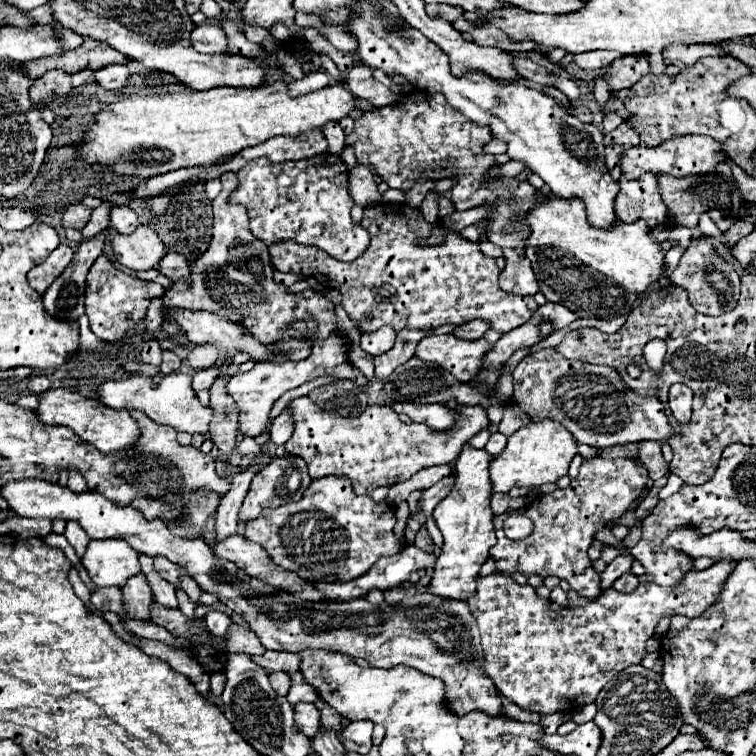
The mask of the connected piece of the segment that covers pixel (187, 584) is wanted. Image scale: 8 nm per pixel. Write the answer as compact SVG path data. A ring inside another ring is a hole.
M180 569L180 573L182 573L182 589L188 593L188 597L190 597L194 603L198 603L198 597L200 597L202 589L200 589L200 587L186 575L184 569Z

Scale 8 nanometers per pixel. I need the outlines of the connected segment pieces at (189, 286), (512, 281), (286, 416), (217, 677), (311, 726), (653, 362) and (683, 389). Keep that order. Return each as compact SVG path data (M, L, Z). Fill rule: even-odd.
M224 173L220 177L222 181L222 193L214 199L214 237L212 237L212 257L200 257L190 263L190 279L188 281L176 281L164 295L166 307L176 309L206 309L212 313L218 313L220 317L234 321L242 327L252 329L252 335L264 343L270 345L272 341L298 333L290 327L296 319L316 317L318 321L318 333L316 337L310 337L310 341L326 339L336 329L336 315L334 305L318 291L304 291L304 297L294 297L286 293L284 285L276 285L272 279L272 265L270 257L266 255L266 245L258 241L250 229L248 229L248 213L242 205L232 205L230 195L236 189L236 173ZM242 245L242 247L238 247ZM264 253L264 255L262 255Z
M410 91L394 105L364 111L354 123L354 131L346 137L344 147L352 147L356 163L374 169L392 189L408 191L412 189L412 183L420 179L454 179L450 193L456 209L474 209L480 205L494 207L488 217L486 237L504 251L506 267L500 273L500 287L514 295L536 295L538 281L524 253L526 237L530 235L526 209L534 209L534 201L544 201L546 195L528 181L518 181L516 177L488 179L486 173L498 165L494 155L484 153L484 145L490 139L486 127L474 125L468 117L462 117L462 113L448 105L440 95Z
M284 409L270 425L270 437L276 445L286 445L286 441L292 437L294 433L294 419L290 409Z
M214 673L210 677L210 691L212 691L212 695L220 697L222 689L224 689L224 683L226 683L226 675L224 673Z
M296 703L294 721L306 737L314 737L316 731L320 729L320 711L316 709L314 703Z
M652 339L650 343L646 343L644 359L646 359L646 363L648 363L648 367L652 371L660 371L662 369L664 355L666 355L666 343L662 339Z
M676 383L670 387L670 409L680 425L689 422L692 415L692 390L688 385Z

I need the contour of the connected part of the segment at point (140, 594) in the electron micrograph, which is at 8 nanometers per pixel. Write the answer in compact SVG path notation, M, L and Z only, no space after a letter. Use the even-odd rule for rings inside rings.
M144 573L130 577L126 587L122 587L122 593L124 593L124 605L128 615L138 621L150 621L150 605L154 599Z

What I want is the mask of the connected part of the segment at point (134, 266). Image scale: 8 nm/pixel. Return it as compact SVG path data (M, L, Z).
M140 225L132 235L112 231L112 247L118 261L132 271L156 269L168 253L156 231L148 225Z

